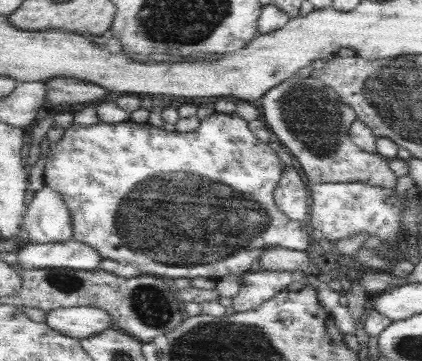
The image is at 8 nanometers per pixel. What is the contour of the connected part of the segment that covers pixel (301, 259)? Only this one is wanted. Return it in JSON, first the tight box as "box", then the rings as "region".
{"box":[260,248,320,276],"region":[[[270,248],[266,250],[260,260],[260,270],[270,270],[270,272],[290,272],[290,270],[310,270],[310,274],[318,276],[320,270],[316,264],[310,262],[306,252],[296,252],[296,250],[286,250],[286,248]]]}

